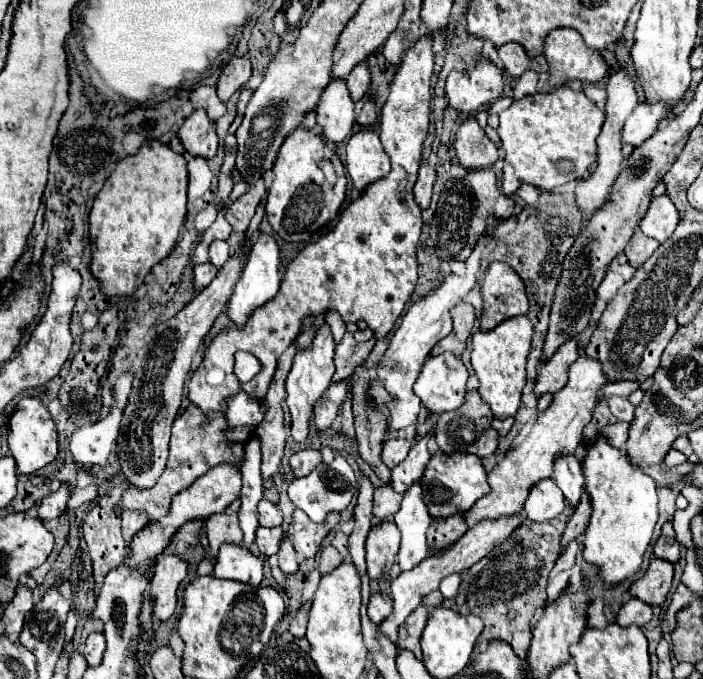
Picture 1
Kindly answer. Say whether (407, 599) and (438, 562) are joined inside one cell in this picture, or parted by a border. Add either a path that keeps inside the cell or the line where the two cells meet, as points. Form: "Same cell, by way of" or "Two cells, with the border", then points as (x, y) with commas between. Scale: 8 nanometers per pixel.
Same cell, by way of (426, 566)

